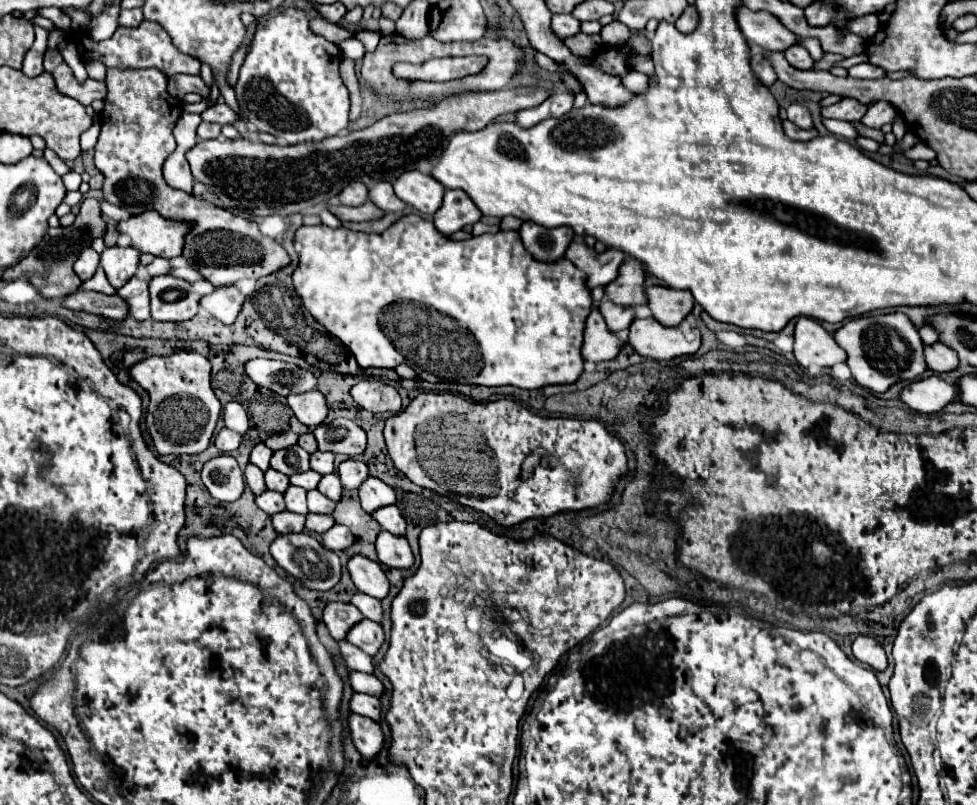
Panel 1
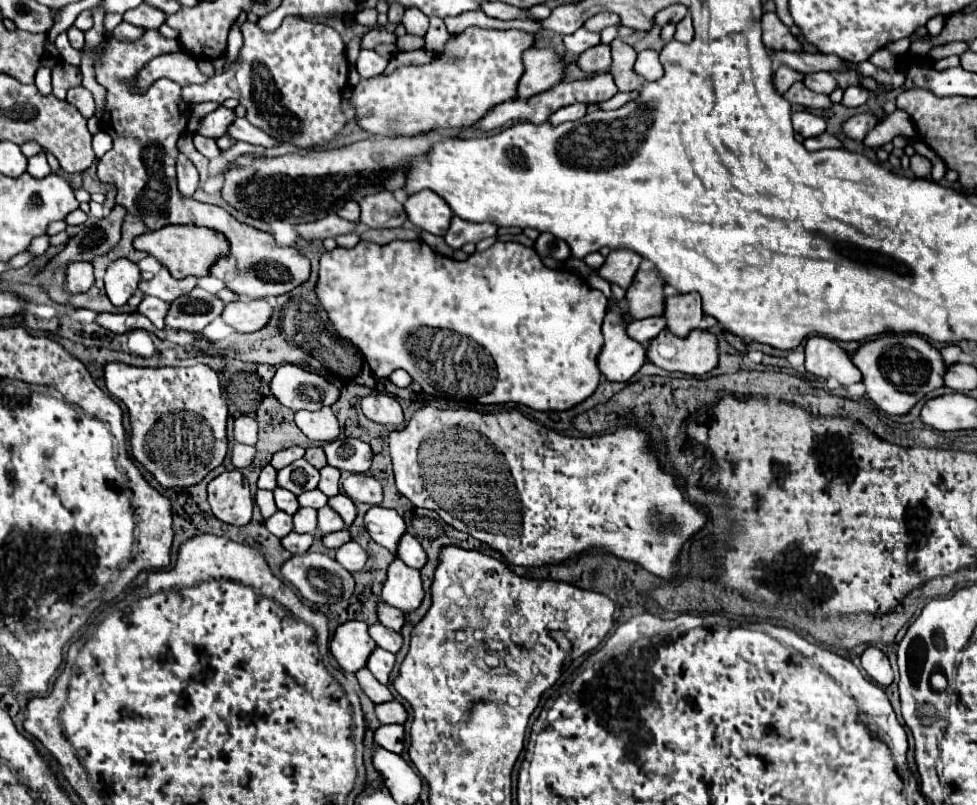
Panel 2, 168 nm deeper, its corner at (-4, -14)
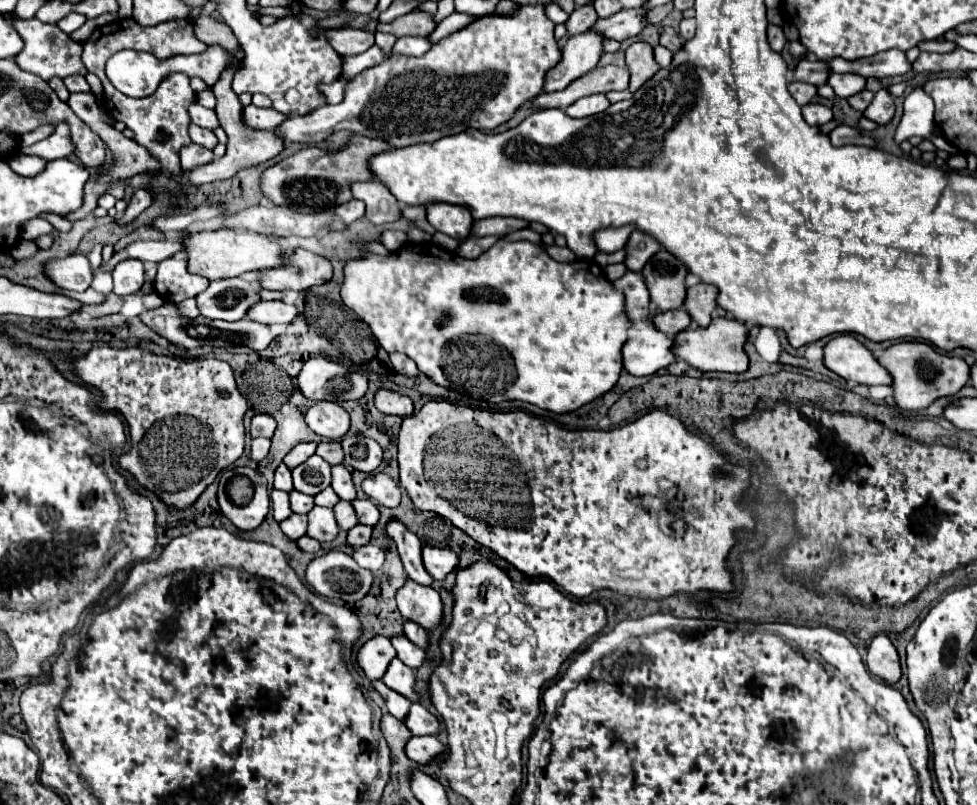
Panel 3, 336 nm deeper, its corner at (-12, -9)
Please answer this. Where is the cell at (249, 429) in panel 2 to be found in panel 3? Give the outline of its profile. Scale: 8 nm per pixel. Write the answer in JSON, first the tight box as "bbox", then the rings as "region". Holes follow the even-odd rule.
{"bbox":[250,413,276,439],"region":[[[258,413],[252,417],[252,423],[250,423],[252,437],[268,437],[270,439],[274,435],[274,429],[276,429],[274,417],[268,417],[264,413]]]}

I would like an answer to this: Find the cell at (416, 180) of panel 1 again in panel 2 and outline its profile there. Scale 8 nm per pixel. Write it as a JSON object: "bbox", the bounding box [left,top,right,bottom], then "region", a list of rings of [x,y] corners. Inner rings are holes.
{"bbox":[404,190,454,236],"region":[[[432,190],[412,194],[406,200],[404,210],[414,226],[436,236],[446,234],[446,230],[450,228],[450,220],[454,216],[450,206],[446,206],[446,202],[442,202],[442,198],[438,198],[438,194],[434,194]]]}

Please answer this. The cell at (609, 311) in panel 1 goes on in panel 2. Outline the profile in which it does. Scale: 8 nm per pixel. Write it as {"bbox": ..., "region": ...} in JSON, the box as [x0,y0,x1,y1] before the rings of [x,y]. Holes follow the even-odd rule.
{"bbox":[628,318,666,344],"region":[[[644,318],[644,320],[632,320],[628,324],[628,336],[634,338],[640,344],[648,344],[666,328],[666,318]]]}

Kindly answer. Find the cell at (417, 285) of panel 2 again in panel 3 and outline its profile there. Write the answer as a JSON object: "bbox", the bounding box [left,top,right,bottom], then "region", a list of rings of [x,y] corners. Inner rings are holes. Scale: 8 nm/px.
{"bbox":[340,241,628,413],"region":[[[496,241],[478,259],[464,259],[434,243],[406,243],[406,245],[408,247],[402,247],[390,255],[368,253],[358,259],[348,259],[344,265],[344,283],[340,289],[340,297],[344,305],[350,307],[372,329],[372,335],[378,339],[378,345],[386,349],[386,353],[408,355],[418,365],[418,369],[440,387],[462,391],[466,395],[472,395],[474,399],[484,399],[488,403],[520,399],[524,403],[532,403],[540,409],[548,409],[554,413],[576,411],[578,407],[608,393],[618,381],[622,371],[622,345],[626,341],[626,331],[628,331],[628,319],[624,313],[624,295],[612,289],[612,283],[606,279],[602,267],[592,259],[582,261],[582,273],[580,273],[580,261],[558,263],[540,245],[530,241],[514,241],[514,243]],[[502,349],[512,357],[514,367],[502,367],[504,365]]]}

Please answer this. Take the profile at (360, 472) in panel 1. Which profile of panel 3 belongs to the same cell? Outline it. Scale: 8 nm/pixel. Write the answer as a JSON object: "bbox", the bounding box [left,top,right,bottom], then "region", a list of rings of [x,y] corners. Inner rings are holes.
{"bbox":[362,473,400,507],"region":[[[372,473],[362,481],[362,491],[382,507],[398,507],[400,487],[386,473]]]}

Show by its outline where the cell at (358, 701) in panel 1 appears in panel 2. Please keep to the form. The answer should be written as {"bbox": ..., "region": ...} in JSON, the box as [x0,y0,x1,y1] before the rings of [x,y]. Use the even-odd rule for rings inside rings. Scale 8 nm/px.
{"bbox":[374,724,404,754],"region":[[[392,724],[392,726],[380,726],[374,732],[376,744],[394,752],[394,754],[402,754],[404,750],[404,726]]]}

